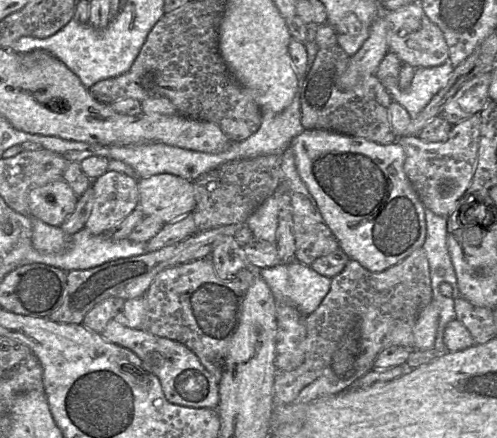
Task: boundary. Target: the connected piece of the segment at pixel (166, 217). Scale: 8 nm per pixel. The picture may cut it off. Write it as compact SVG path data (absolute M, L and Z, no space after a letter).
M171 174L139 179L139 206L144 216L156 217L163 224L189 213L196 205L194 184Z

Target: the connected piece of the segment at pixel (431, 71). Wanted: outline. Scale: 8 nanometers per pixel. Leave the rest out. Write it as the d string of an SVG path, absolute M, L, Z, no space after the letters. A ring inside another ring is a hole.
M450 62L436 67L417 68L410 87L405 90L388 88L388 92L392 100L403 106L413 120L447 86L453 71Z

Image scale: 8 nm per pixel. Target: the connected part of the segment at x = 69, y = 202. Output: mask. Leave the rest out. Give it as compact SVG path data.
M63 178L57 179L29 192L29 217L60 227L74 212L78 198Z

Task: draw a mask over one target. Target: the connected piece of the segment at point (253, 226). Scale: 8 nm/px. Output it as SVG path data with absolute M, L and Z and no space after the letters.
M269 197L246 222L253 238L276 243L278 216L278 202L275 197Z

